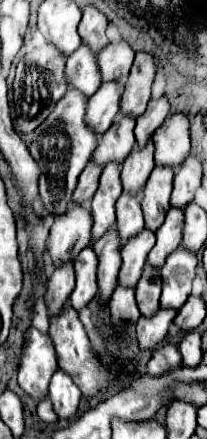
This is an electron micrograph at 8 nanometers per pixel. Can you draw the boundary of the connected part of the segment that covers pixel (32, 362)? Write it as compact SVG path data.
M31 327L19 363L21 389L35 401L45 399L49 379L57 369L59 369L57 353L53 351L53 343L49 343L49 335L43 335L35 327Z

